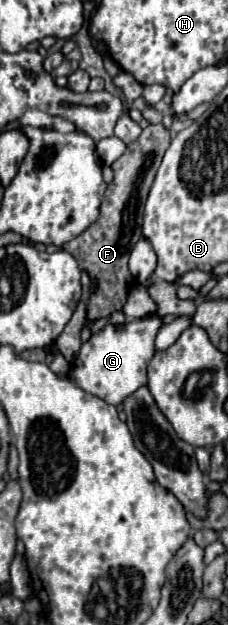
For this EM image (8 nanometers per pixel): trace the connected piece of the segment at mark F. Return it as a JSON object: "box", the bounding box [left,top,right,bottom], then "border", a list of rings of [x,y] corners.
{"box":[62,124,170,320],"border":[[[150,124],[142,130],[140,138],[132,144],[128,144],[126,152],[112,164],[114,180],[108,184],[104,202],[100,206],[100,218],[88,226],[80,236],[66,242],[62,250],[70,252],[80,270],[88,270],[92,278],[98,280],[98,288],[90,294],[88,304],[88,320],[98,320],[104,316],[110,316],[114,310],[122,310],[128,288],[132,286],[132,274],[128,270],[128,254],[134,248],[134,244],[142,238],[142,212],[148,198],[148,190],[154,182],[156,170],[160,166],[164,150],[170,146],[170,132],[164,128],[164,124]]]}

